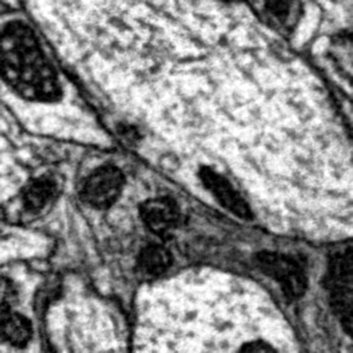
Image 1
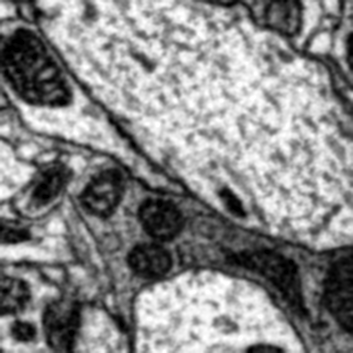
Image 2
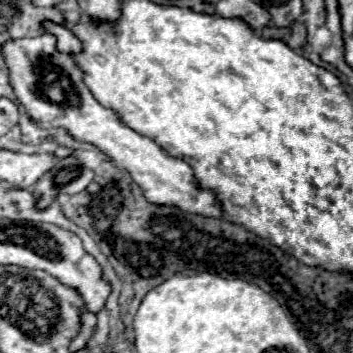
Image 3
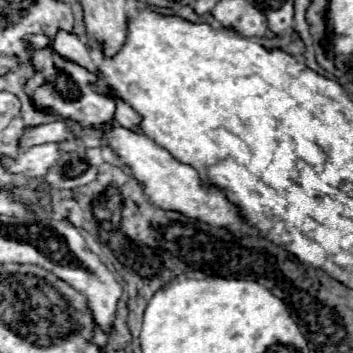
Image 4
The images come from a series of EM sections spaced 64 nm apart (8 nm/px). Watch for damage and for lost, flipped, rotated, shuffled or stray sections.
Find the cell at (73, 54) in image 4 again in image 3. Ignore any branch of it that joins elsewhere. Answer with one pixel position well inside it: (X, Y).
(66, 43)

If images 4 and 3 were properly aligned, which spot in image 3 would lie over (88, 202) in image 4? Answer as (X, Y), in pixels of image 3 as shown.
(88, 205)

